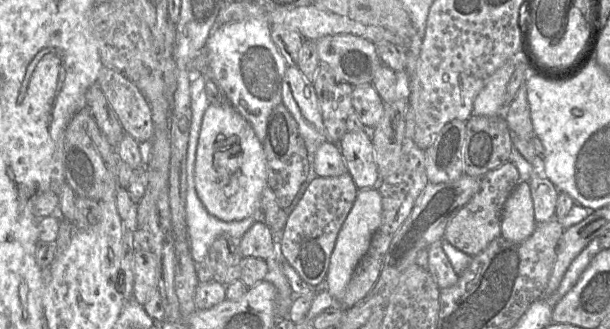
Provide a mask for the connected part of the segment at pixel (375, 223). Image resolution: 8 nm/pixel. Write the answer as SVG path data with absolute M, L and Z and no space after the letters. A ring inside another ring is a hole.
M377 188L358 190L352 209L338 233L325 278L327 291L335 301L345 294L356 267L368 251L372 236L381 223L381 216L382 199Z

